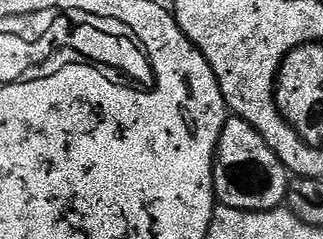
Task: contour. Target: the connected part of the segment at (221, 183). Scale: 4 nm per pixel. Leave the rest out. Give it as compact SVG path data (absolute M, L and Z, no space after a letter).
M230 117L218 137L212 180L219 206L243 211L275 211L288 198L290 172L245 119Z

